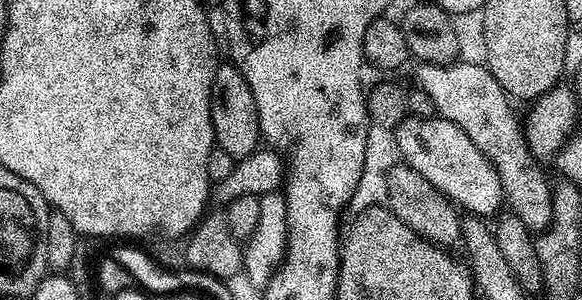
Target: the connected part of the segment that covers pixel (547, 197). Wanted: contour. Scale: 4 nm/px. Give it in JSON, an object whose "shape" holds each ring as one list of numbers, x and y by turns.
{"shape":[[458,60,445,66,421,62,417,70,416,89,431,96,434,111,451,124,463,128,463,132,471,136,471,144,475,144,475,148,491,160,512,213,527,224,530,232,544,232,553,223,553,186,541,171,542,163,529,151,522,119,519,114,517,118,513,111,514,103,499,80,491,76,488,66,477,62]]}

